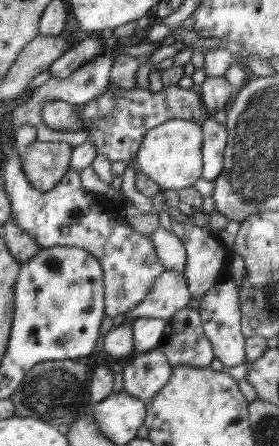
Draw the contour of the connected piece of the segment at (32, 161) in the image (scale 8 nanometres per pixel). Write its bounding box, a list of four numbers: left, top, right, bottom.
[19,141,73,192]

